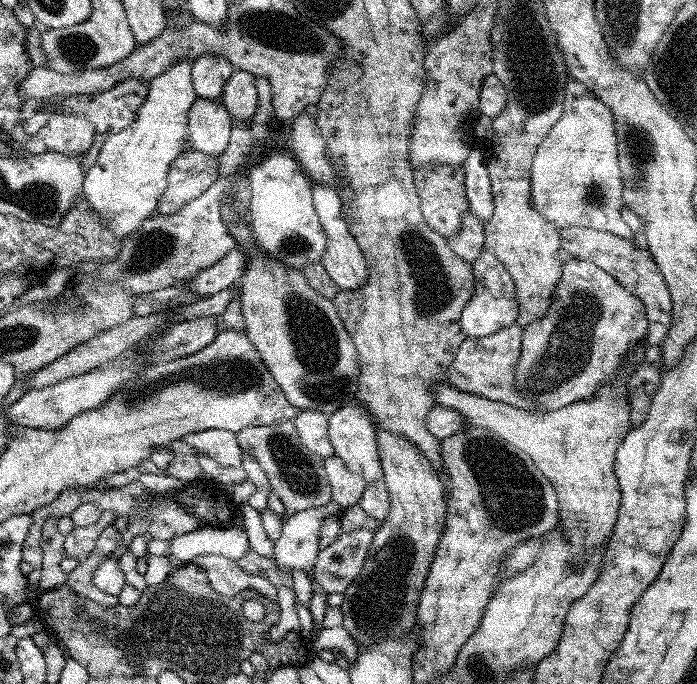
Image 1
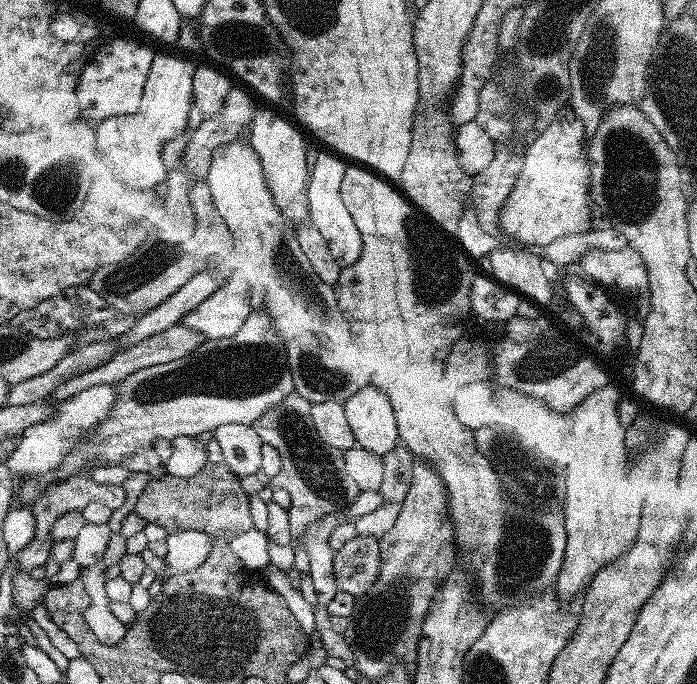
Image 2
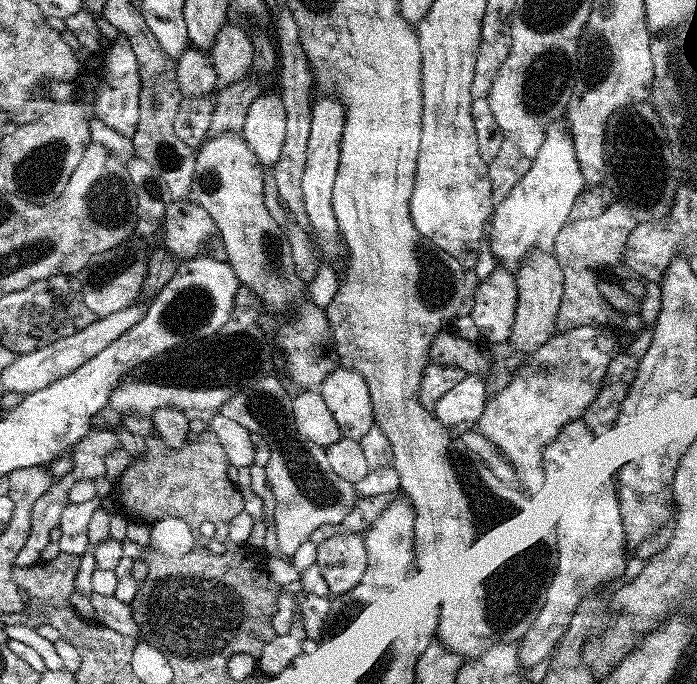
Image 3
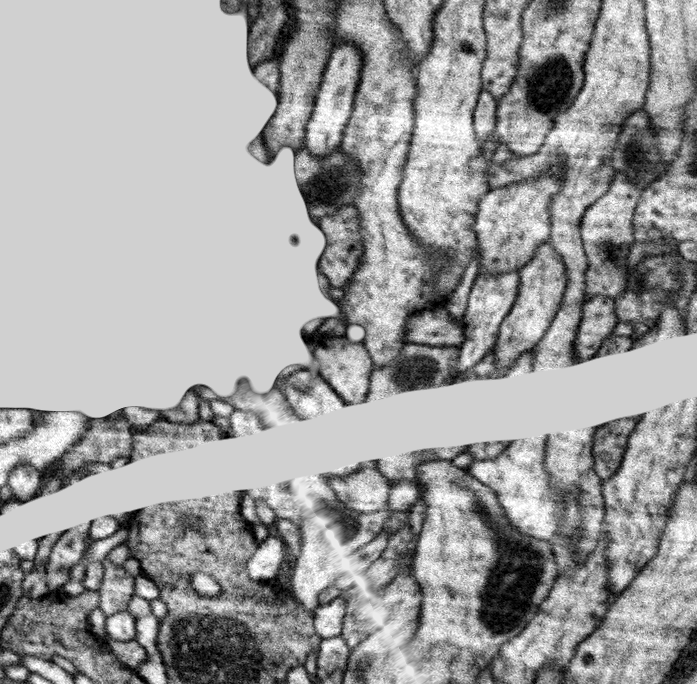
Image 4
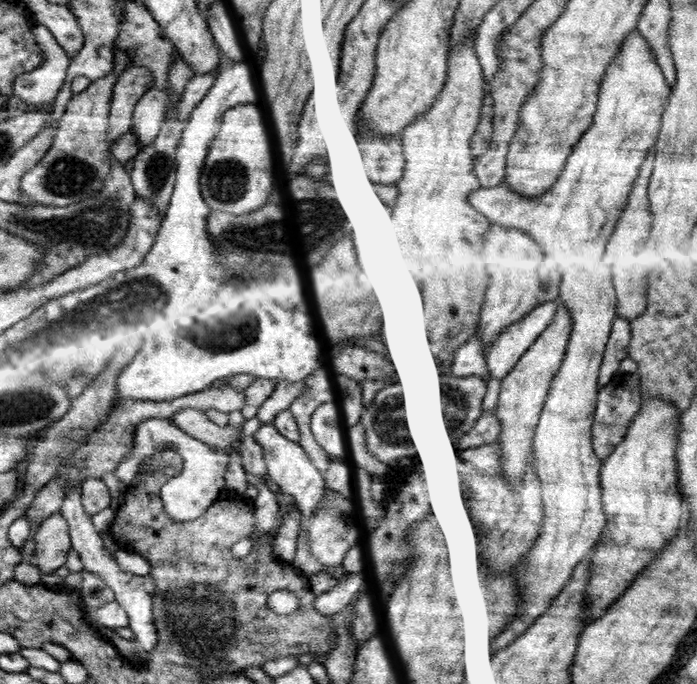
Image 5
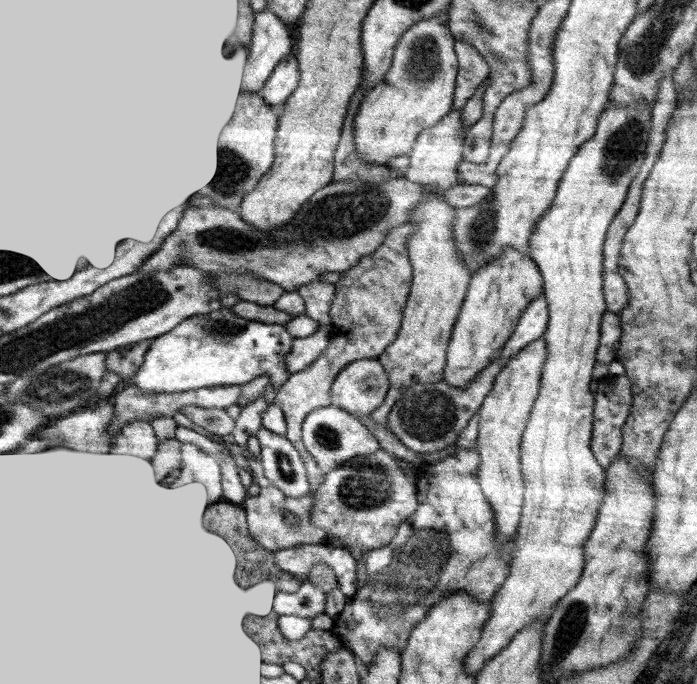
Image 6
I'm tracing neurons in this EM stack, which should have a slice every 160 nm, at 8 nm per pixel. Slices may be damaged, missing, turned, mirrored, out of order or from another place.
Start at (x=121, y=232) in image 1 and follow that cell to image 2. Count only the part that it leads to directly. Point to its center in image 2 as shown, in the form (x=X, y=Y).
(x=136, y=144)

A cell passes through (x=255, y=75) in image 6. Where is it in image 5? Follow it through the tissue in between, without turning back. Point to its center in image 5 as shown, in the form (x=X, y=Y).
(x=183, y=268)

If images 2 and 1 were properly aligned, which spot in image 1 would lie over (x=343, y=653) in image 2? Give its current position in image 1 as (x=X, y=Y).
(x=333, y=654)

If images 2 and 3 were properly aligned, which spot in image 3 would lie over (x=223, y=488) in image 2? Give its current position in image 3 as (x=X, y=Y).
(x=206, y=477)

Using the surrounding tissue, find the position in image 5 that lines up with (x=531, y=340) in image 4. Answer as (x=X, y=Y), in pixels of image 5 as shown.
(x=550, y=375)

